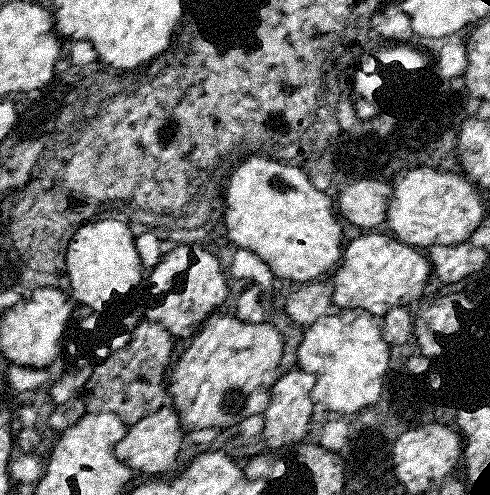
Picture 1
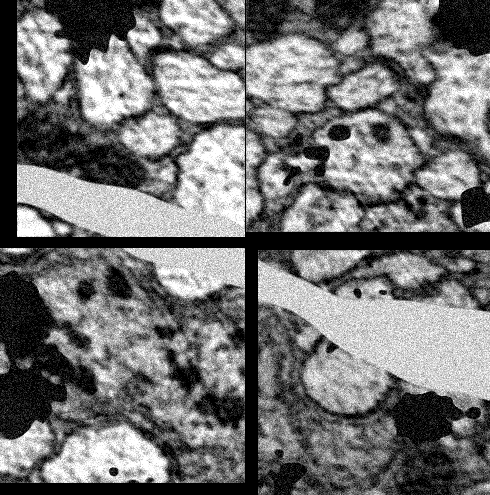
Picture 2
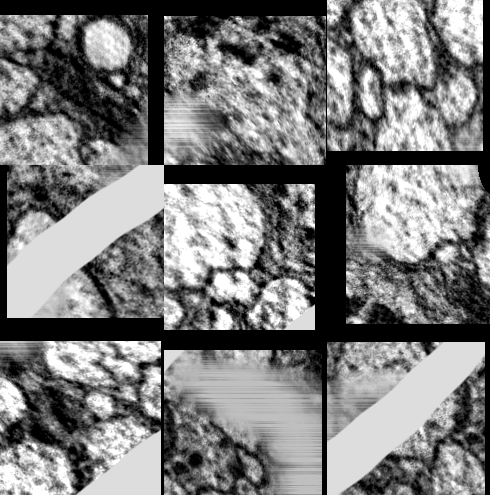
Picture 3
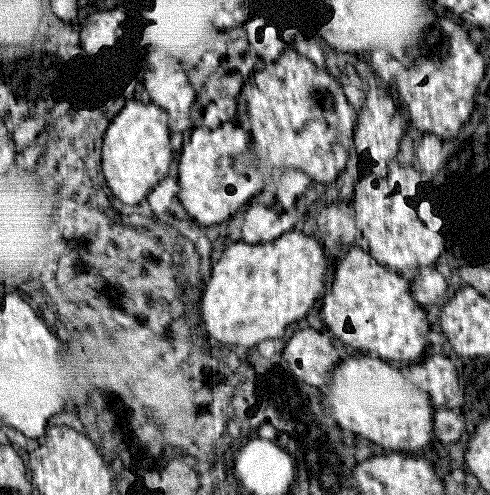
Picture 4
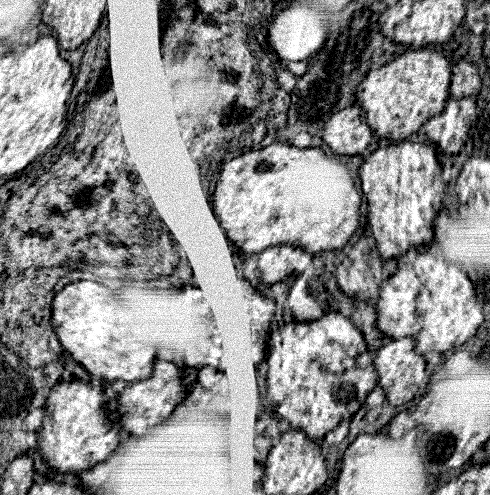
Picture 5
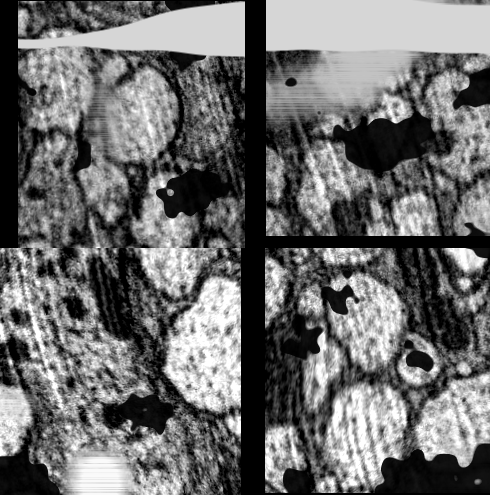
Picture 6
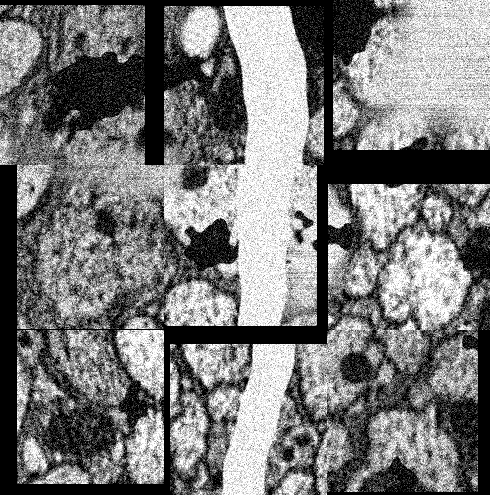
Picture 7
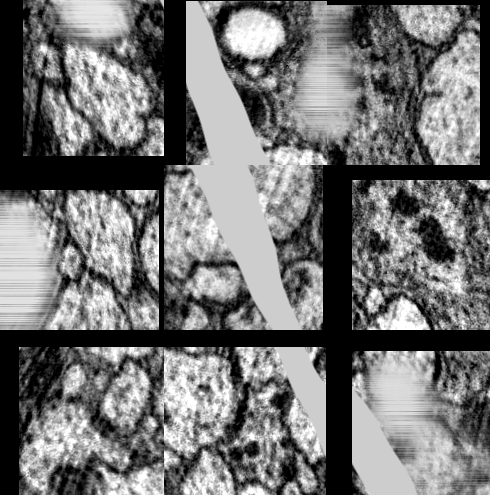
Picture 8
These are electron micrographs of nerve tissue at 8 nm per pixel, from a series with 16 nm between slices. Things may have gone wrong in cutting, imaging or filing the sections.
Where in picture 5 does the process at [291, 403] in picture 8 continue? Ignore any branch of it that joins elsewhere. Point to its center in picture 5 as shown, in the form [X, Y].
[145, 405]

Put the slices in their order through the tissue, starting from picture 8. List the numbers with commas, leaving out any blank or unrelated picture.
8, 3, 2, 4, 5, 6, 1, 7

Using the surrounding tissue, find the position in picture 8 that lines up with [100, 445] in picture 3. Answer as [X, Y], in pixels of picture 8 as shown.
[43, 422]

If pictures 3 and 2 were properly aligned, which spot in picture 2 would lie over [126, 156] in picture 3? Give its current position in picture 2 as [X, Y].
[154, 156]

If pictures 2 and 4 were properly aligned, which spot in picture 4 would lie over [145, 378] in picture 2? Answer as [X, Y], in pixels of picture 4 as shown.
[111, 336]

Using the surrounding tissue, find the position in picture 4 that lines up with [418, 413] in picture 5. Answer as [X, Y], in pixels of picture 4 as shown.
[403, 81]

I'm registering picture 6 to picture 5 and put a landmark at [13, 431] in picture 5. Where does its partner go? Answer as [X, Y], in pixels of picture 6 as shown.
[225, 208]

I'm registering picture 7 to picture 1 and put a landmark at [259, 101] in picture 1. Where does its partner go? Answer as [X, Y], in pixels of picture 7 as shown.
[123, 136]

